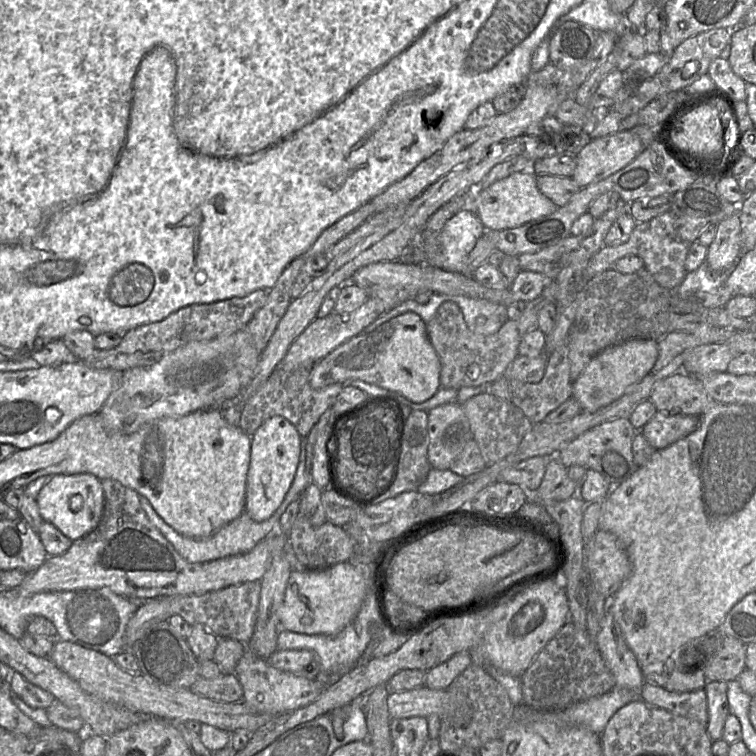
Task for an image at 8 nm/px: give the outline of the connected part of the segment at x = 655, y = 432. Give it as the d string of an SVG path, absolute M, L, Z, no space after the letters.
M657 411L640 432L655 449L663 449L697 429L700 415Z

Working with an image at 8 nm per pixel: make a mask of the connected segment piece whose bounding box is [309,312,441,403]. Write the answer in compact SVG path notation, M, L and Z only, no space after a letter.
M407 312L371 333L361 333L340 344L313 365L309 384L319 390L336 383L361 380L422 403L441 388L440 371L441 364L429 340L426 323L417 314Z

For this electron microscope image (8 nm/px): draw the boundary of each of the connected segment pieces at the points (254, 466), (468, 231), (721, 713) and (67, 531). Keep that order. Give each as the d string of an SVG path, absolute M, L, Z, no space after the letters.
M281 416L266 420L251 436L244 513L254 521L267 520L283 502L299 464L301 438L296 428Z
M471 206L457 212L441 232L443 265L440 268L469 274L469 254L484 233L485 227Z
M725 681L707 682L705 686L708 699L709 719L707 732L713 741L722 738L729 712L728 684Z
M56 474L42 487L36 502L43 521L53 524L66 537L76 541L99 524L104 511L104 492L101 480L92 474Z

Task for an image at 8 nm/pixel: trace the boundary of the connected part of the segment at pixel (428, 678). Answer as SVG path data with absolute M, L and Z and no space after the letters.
M468 651L454 654L447 661L426 671L424 685L432 689L445 690L471 664Z

